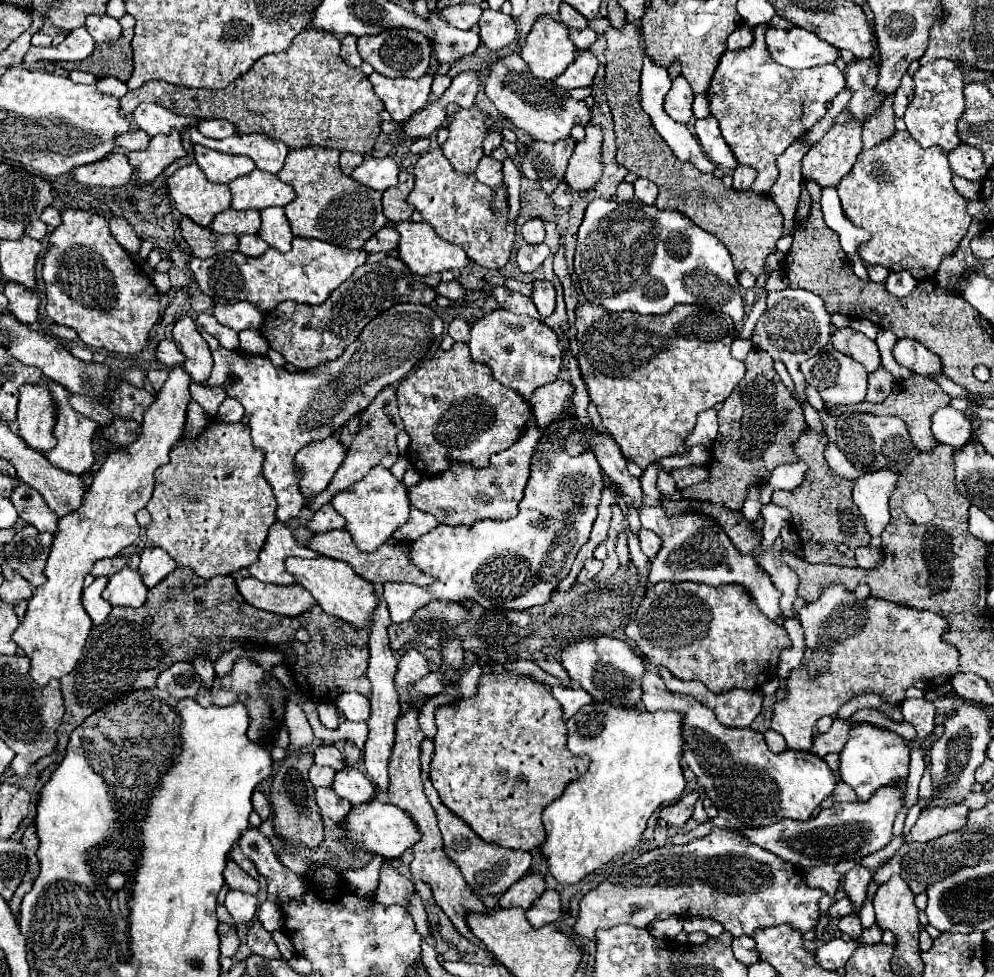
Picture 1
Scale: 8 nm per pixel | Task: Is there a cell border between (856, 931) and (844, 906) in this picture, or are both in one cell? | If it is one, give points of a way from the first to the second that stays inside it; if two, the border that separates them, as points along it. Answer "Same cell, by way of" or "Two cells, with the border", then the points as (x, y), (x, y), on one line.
Two cells, with the border (835, 922), (839, 918), (845, 917), (846, 915), (856, 913)

